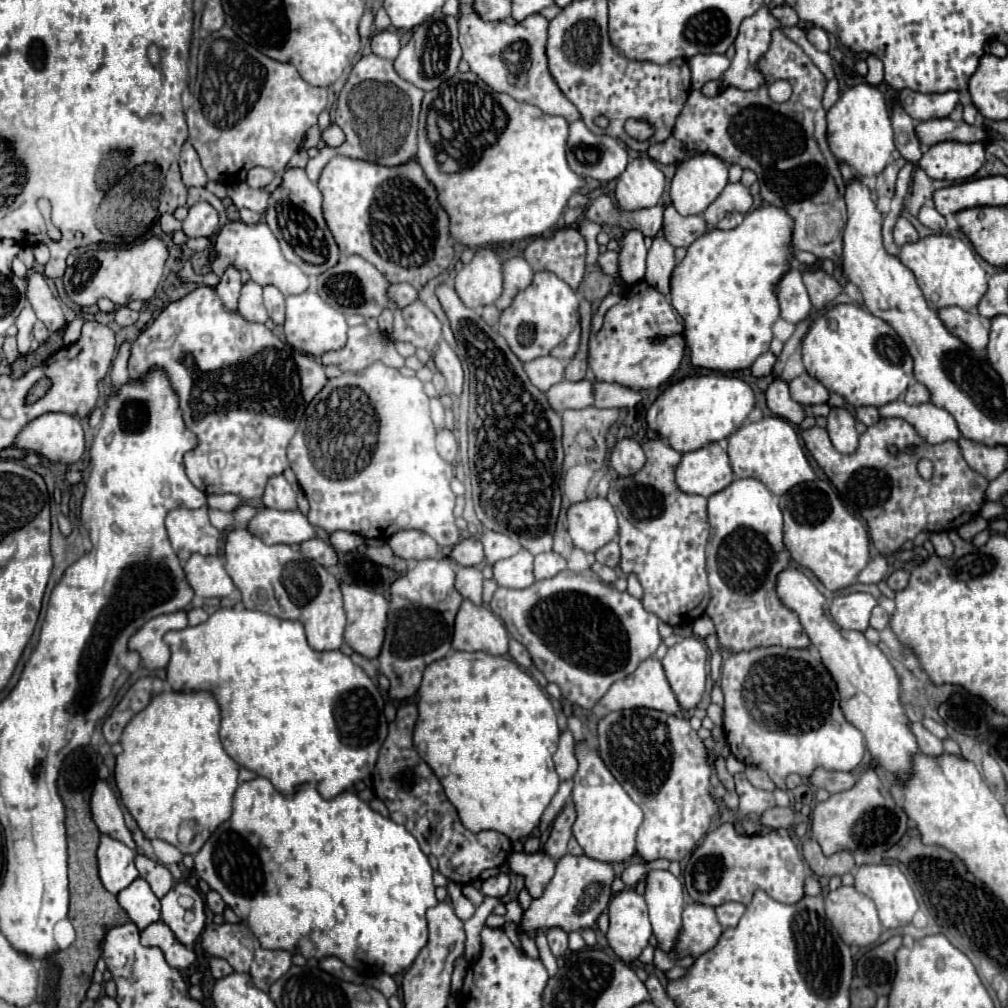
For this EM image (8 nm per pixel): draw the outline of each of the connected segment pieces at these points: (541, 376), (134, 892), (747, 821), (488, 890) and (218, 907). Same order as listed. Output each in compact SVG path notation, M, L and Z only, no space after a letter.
M539 357L531 363L525 363L525 371L535 387L539 387L543 393L549 391L553 385L561 383L565 377L565 363L557 357Z
M141 877L135 879L131 887L123 889L117 895L117 901L127 911L131 921L139 927L139 931L161 919L161 903L147 885L147 881Z
M737 773L735 775L735 785L737 785L737 793L739 793L739 817L743 819L743 827L747 829L747 833L757 833L759 831L759 823L757 817L765 811L775 807L775 799L769 791L763 789L755 789L745 773Z
M499 873L497 877L483 881L483 885L481 885L481 893L491 895L491 897L503 897L503 895L507 895L507 891L509 891L509 875L507 873Z
M209 891L207 893L207 897L205 897L205 903L207 903L207 907L215 913L215 915L223 915L223 911L225 911L225 901L221 899L221 895L217 893L217 891Z

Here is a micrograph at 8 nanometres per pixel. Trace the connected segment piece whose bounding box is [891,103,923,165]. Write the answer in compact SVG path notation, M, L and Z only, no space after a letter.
M895 103L891 121L893 121L893 131L895 131L895 147L897 147L897 151L901 153L901 157L905 161L917 165L923 153L921 153L921 143L919 143L917 133L915 133L913 119Z

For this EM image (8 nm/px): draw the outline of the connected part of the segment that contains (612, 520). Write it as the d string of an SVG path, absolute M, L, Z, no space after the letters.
M593 497L567 509L569 535L573 545L595 553L609 543L617 531L617 515L605 497Z

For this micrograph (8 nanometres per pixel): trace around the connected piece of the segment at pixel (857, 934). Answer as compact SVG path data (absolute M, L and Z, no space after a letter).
M841 885L839 889L829 891L825 897L825 911L847 945L867 947L881 935L875 903L855 887Z

